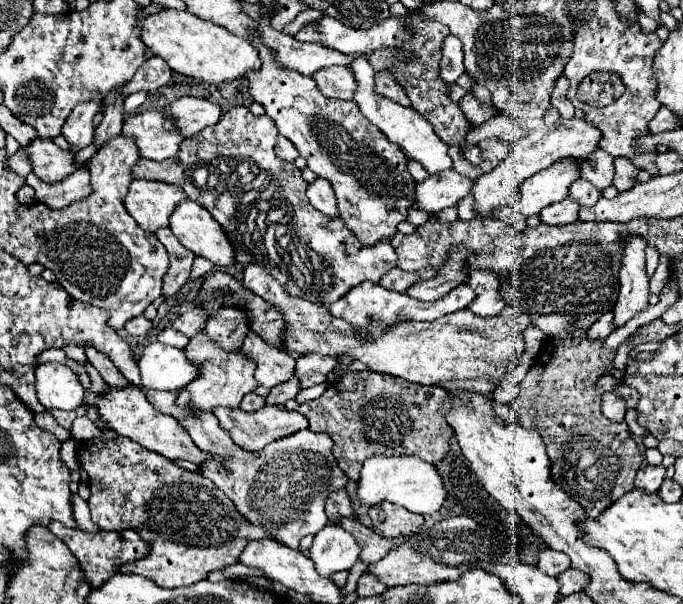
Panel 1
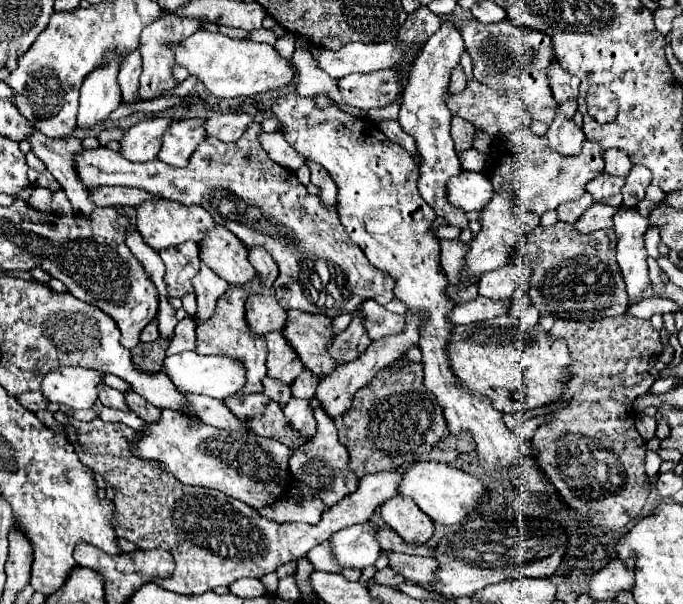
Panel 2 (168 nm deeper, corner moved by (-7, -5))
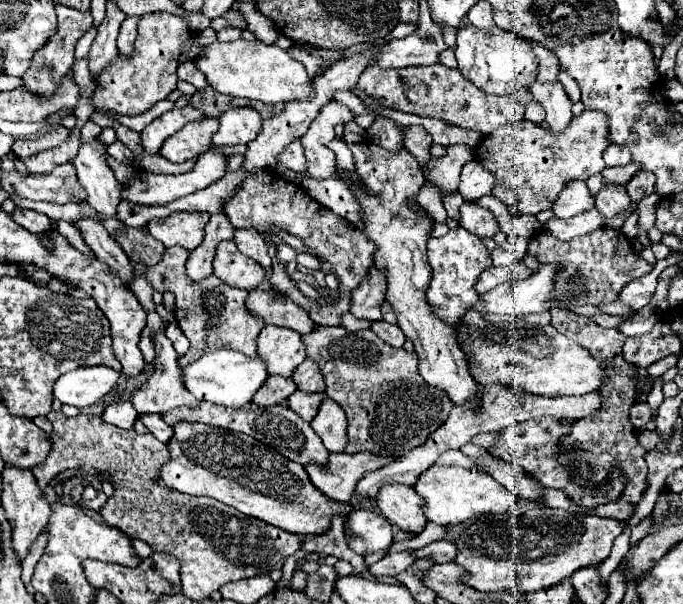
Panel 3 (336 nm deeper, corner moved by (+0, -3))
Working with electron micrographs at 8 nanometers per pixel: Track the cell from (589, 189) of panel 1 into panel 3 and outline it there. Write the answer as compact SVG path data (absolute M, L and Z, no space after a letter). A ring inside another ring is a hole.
M629 163L623 167L611 167L611 169L603 169L603 183L605 185L625 185L641 167L637 167L637 163Z

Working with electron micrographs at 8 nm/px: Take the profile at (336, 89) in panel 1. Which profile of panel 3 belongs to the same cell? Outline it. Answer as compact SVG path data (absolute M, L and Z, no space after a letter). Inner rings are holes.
M441 63L429 67L405 67L405 69L377 69L367 67L355 85L361 93L369 95L381 107L415 113L421 117L437 117L453 125L461 125L483 135L499 129L505 123L517 123L523 119L523 105L505 95L485 95L479 87L475 87L469 79L461 75L459 69L445 67Z

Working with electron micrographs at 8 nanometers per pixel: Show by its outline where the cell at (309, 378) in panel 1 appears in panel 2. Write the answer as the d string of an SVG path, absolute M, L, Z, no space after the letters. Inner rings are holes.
M358 309L358 311L354 311L354 317L352 317L352 323L348 325L348 329L342 331L342 333L338 333L338 335L332 339L328 351L332 353L332 357L334 357L338 363L346 363L346 361L356 359L356 355L360 355L360 349L358 349L358 347L366 349L370 343L372 343L372 341L370 341L370 337L368 337L366 329L364 329L362 309Z

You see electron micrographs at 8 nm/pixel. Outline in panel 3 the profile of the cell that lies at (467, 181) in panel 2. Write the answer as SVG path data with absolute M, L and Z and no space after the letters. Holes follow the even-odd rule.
M475 159L465 163L463 171L461 171L461 183L457 187L459 195L465 199L465 201L477 201L479 197L483 195L489 195L491 189L493 189L495 181L493 181L493 175L489 171L485 171Z

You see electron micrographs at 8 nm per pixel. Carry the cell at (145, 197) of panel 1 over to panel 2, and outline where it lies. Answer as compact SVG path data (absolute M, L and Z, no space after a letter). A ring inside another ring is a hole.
M160 199L160 201L146 201L142 203L140 207L136 207L136 221L138 221L138 231L140 235L144 237L144 241L160 251L160 249L166 249L170 245L178 245L178 243L184 243L184 241L194 241L194 243L200 243L206 235L206 231L214 229L216 223L212 219L212 215L202 209L200 205L194 205L194 207L186 207L182 203L176 203L176 201L170 201L170 199Z

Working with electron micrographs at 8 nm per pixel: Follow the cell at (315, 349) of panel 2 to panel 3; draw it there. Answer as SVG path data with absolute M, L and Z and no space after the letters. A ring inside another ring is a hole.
M317 325L311 333L301 335L301 339L305 343L307 357L313 359L321 369L321 375L327 383L325 393L333 401L337 401L343 407L343 411L347 413L347 421L349 421L347 439L349 441L347 441L345 453L371 451L371 453L381 453L381 455L389 455L389 457L405 455L413 447L421 445L449 417L449 411L453 407L451 399L443 391L429 387L419 377L417 355L407 353L405 349L391 347L389 343L379 339L371 329L351 333L351 331L345 331L343 327Z

